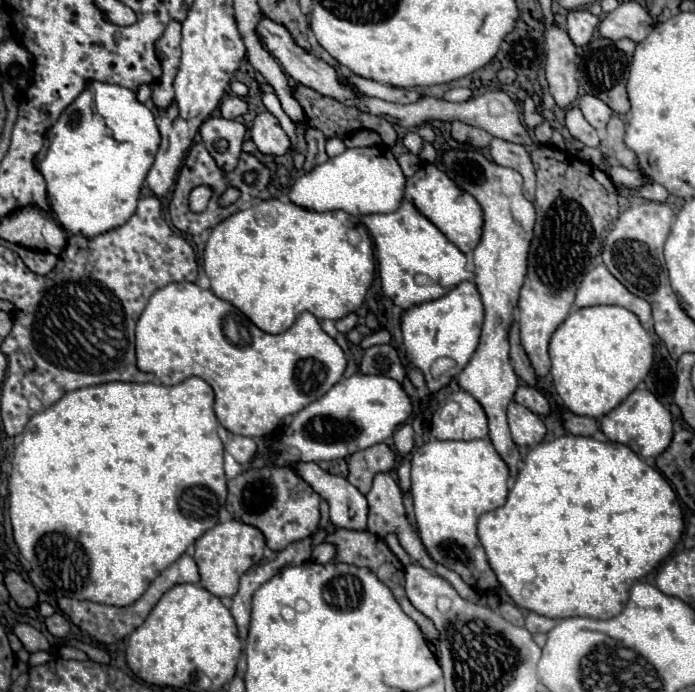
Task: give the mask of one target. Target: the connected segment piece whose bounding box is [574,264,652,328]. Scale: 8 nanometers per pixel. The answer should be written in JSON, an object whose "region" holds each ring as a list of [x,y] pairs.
{"region":[[[604,264],[592,268],[578,292],[576,292],[576,308],[586,308],[586,306],[600,306],[600,304],[616,304],[622,306],[630,312],[634,312],[644,328],[650,328],[652,314],[650,314],[650,304],[646,300],[640,300],[638,296],[632,296],[606,268]]]}

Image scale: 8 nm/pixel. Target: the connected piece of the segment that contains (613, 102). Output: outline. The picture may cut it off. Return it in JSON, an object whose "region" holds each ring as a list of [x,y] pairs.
{"region":[[[594,38],[582,48],[580,56],[580,68],[578,68],[578,84],[586,90],[586,94],[592,94],[600,98],[604,104],[608,104],[616,114],[626,114],[630,110],[630,102],[626,96],[626,82],[628,82],[628,68],[634,56],[636,44],[632,40],[604,40]]]}

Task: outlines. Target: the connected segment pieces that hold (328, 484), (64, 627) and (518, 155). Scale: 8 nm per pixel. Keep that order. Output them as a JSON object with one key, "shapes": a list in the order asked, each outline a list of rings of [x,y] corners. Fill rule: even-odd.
{"shapes":[[[[296,464],[300,478],[328,500],[329,516],[336,528],[364,530],[368,518],[366,498],[342,476],[332,476],[318,464]]],[[[56,612],[54,616],[46,618],[46,628],[48,628],[48,632],[50,632],[52,636],[64,638],[64,636],[70,632],[70,622],[68,622],[68,618],[66,618],[64,614]]],[[[494,138],[492,144],[490,144],[490,154],[492,154],[492,160],[496,164],[514,168],[514,170],[518,170],[522,174],[522,178],[524,178],[524,190],[522,192],[530,202],[534,202],[536,176],[534,176],[532,160],[530,160],[530,154],[526,152],[526,148],[520,146],[520,144],[512,144],[512,142]]]]}

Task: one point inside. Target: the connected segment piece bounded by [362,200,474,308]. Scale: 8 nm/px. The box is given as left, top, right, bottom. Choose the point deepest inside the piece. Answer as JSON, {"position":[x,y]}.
{"position":[416,262]}

